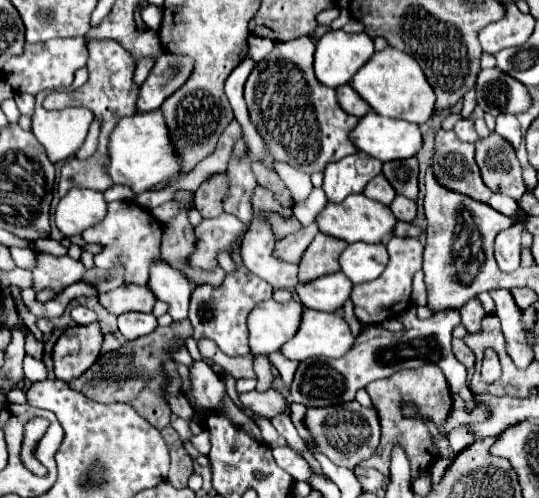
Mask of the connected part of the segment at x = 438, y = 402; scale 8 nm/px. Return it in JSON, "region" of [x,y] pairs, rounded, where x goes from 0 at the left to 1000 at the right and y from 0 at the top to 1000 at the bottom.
{"region":[[[798,733],[794,737],[779,737],[779,741],[764,741],[764,745],[735,745],[731,753],[716,757],[716,761],[686,769],[679,777],[679,785],[690,797],[690,809],[694,809],[694,817],[701,825],[707,882],[698,910],[679,930],[668,930],[668,934],[672,938],[694,938],[705,950],[720,954],[727,894],[742,890],[753,902],[757,922],[764,930],[764,958],[776,958],[779,950],[787,950],[813,922],[813,914],[809,914],[809,898],[801,890],[801,878],[794,869],[794,857],[783,845],[776,845],[776,841],[750,841],[746,829],[742,829],[742,813],[750,805],[772,809],[779,829],[787,829],[787,837],[798,837],[809,849],[809,857],[820,865],[820,849],[831,837],[831,829],[839,825],[839,793],[835,793],[835,781],[831,781],[824,749],[816,745],[816,737],[798,737]]]}

